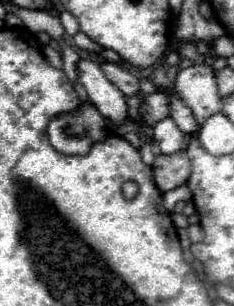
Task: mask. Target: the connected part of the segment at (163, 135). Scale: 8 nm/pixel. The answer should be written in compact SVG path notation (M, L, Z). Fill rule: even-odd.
M167 117L153 127L153 141L159 145L163 155L171 155L183 147L183 133L177 129L173 119Z

